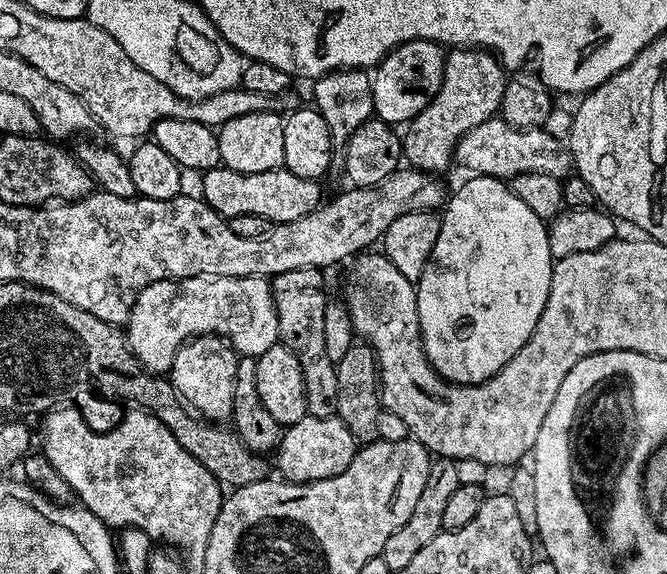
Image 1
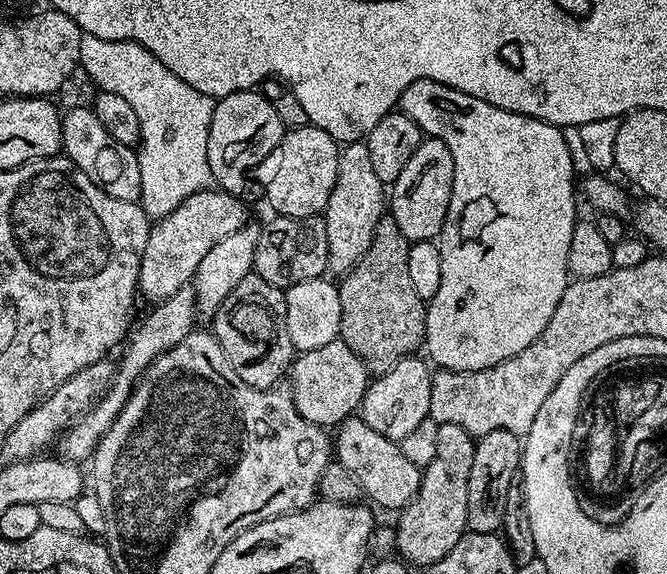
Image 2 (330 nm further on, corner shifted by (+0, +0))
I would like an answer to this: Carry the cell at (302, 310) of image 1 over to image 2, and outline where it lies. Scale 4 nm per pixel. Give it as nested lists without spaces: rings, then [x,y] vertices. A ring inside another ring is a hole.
[[[359,414],[347,416],[335,429],[335,432],[335,459],[342,466],[346,466],[346,470],[354,473],[354,478],[358,478],[360,483],[361,493],[365,497],[369,496],[373,500],[371,503],[377,509],[380,507],[402,510],[413,500],[420,485],[422,469],[406,462],[406,457],[402,455],[397,441],[382,438],[382,434],[378,434],[378,430],[370,430],[370,426],[366,426],[366,422]]]

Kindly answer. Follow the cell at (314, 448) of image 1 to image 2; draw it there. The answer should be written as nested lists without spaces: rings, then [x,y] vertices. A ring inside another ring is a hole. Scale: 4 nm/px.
[[[416,354],[408,356],[383,376],[375,377],[362,398],[358,414],[366,422],[366,426],[370,426],[370,430],[378,430],[382,438],[399,442],[418,426],[418,422],[429,419],[433,369],[427,363],[424,365],[418,357]]]

